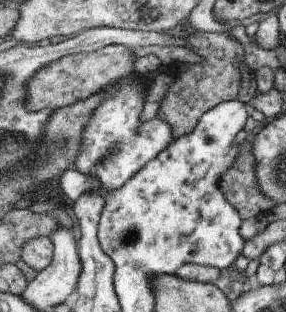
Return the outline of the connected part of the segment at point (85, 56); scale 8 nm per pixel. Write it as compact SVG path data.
M122 45L105 46L97 51L64 56L40 68L26 84L26 110L56 110L88 98L102 88L116 84L130 76L134 70L136 56L131 48Z

